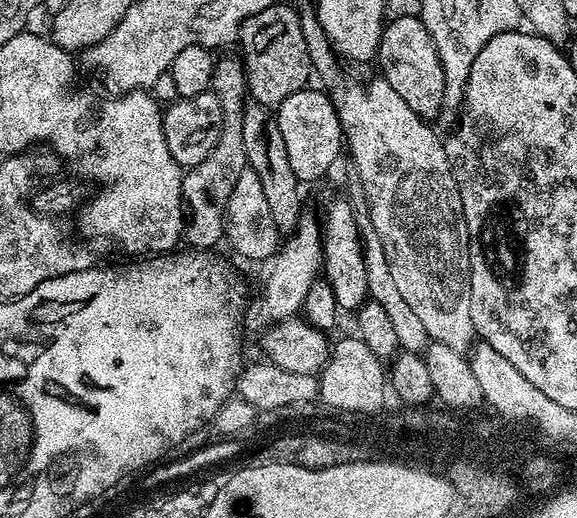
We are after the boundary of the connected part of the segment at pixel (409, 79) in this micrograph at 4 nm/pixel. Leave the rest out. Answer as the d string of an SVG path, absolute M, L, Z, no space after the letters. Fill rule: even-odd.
M393 17L385 24L380 36L379 72L398 91L398 95L418 116L433 119L442 113L444 76L434 39L419 17Z

